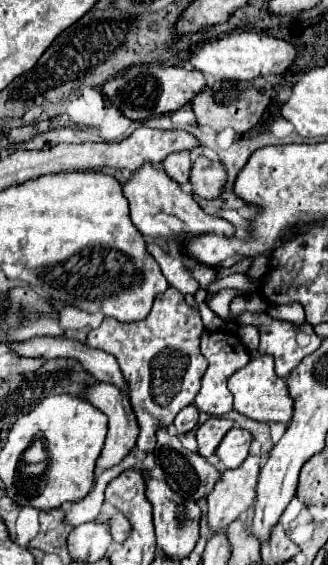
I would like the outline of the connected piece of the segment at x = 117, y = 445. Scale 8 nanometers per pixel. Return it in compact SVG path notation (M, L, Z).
M94 382L94 384L86 386L86 400L108 416L108 436L106 436L106 442L104 442L104 448L102 448L102 454L100 454L96 466L98 468L112 468L120 460L124 460L124 456L128 456L128 452L136 446L138 422L136 422L132 406L130 406L130 398L118 386L112 386L106 382Z

